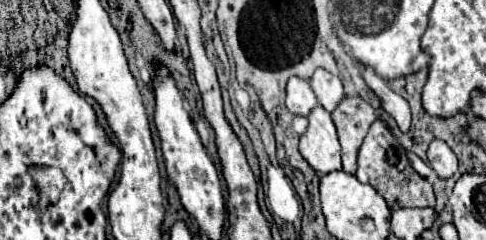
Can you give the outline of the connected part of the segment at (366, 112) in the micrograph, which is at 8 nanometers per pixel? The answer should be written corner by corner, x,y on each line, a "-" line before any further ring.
345,96
341,104
331,112
331,116
337,126
337,136
341,142
343,172
355,174
359,146
377,116
371,104
359,96

